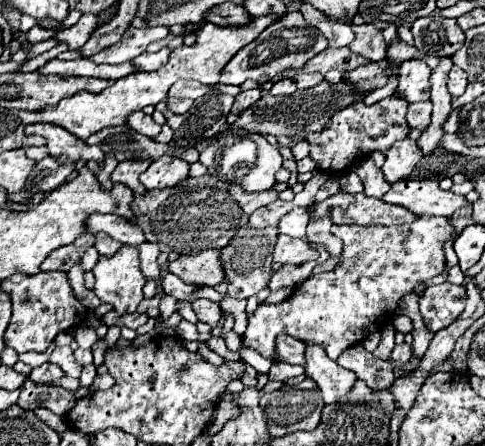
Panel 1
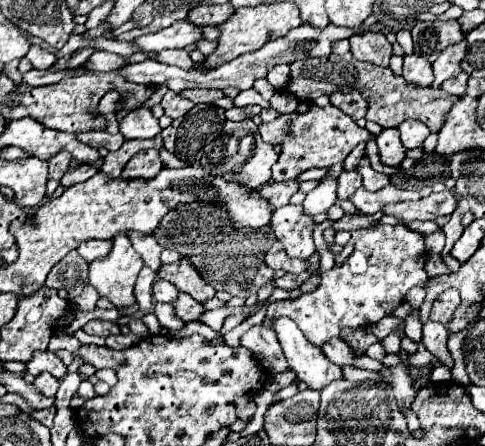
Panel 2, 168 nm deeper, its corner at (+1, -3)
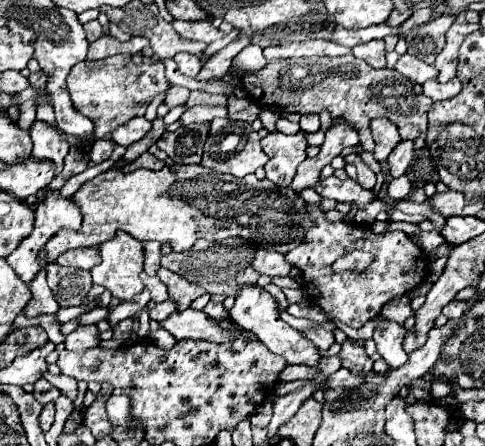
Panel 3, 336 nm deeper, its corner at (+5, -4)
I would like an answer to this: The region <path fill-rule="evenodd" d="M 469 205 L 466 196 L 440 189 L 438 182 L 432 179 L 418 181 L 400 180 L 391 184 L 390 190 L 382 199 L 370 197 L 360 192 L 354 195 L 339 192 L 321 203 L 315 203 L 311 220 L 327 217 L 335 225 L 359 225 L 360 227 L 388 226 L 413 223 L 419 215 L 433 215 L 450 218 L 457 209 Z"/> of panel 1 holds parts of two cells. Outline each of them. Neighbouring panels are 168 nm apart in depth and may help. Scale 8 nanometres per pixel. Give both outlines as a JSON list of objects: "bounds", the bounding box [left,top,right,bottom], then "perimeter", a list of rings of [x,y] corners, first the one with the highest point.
[{"bounds":[381,179,469,218],"perimeter":[[[432,179],[418,181],[400,180],[391,184],[390,190],[381,201],[409,208],[419,215],[433,215],[450,218],[457,209],[469,205],[466,196],[440,189],[438,182]]]},{"bounds":[311,192,418,227],"perimeter":[[[339,192],[321,203],[315,203],[311,220],[327,217],[335,225],[370,227],[409,224],[418,216],[409,208],[384,203],[364,192],[354,195]]]}]

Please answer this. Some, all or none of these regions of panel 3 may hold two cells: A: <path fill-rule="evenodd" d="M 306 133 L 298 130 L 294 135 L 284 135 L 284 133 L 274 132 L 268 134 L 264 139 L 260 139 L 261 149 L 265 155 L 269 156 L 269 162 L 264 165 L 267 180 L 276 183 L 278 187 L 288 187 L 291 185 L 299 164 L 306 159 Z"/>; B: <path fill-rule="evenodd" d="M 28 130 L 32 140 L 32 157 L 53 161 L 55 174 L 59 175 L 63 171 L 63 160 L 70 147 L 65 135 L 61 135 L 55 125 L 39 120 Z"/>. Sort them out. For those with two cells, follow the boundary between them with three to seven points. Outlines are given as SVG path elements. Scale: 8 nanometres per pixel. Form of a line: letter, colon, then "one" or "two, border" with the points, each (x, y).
A: one
B: one

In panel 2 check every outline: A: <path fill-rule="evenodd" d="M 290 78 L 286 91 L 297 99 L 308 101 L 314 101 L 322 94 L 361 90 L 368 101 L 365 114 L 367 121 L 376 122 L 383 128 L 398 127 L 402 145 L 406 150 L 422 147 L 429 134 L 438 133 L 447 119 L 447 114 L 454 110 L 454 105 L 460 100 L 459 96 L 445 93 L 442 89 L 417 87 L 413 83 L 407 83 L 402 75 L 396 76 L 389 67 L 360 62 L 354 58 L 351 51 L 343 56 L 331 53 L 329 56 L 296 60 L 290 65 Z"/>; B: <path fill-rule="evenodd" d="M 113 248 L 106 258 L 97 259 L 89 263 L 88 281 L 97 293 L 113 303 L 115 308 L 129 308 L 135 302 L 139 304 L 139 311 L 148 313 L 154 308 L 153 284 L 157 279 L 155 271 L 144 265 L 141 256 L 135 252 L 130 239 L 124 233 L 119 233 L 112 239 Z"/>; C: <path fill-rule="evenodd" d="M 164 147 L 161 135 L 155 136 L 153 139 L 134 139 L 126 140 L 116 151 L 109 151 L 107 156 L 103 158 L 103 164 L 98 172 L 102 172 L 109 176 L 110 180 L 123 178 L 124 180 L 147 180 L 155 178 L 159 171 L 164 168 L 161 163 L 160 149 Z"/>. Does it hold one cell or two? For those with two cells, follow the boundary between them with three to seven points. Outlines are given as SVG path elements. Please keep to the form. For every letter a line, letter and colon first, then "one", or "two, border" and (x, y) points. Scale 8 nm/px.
A: two, border (398, 127), (407, 117), (415, 117), (431, 132)
B: two, border (143, 264), (133, 289), (136, 301)
C: two, border (158, 150), (150, 147), (135, 153), (122, 167), (120, 177)

